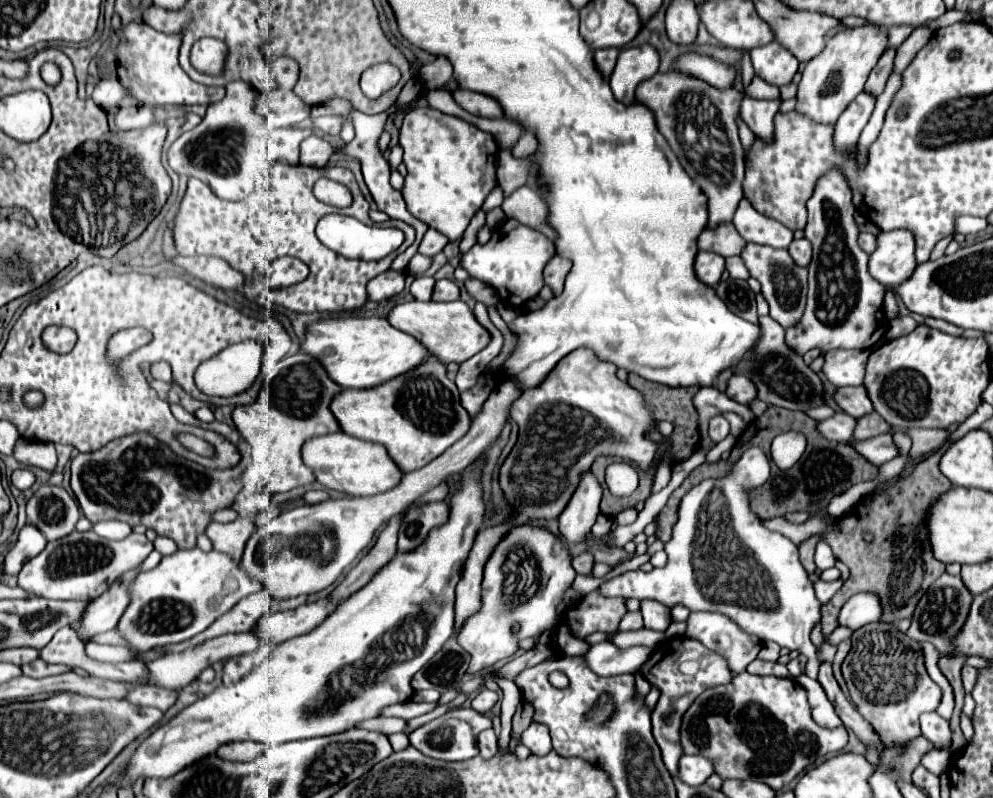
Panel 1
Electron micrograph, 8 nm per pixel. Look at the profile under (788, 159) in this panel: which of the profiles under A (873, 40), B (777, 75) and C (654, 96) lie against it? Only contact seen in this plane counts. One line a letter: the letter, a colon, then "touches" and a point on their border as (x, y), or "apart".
A: touches (811, 120)
B: apart
C: touches (744, 175)

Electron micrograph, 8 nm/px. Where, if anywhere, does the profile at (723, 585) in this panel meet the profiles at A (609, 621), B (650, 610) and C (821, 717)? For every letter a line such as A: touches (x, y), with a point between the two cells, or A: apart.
A: touches (609, 597)
B: touches (656, 600)
C: touches (809, 677)

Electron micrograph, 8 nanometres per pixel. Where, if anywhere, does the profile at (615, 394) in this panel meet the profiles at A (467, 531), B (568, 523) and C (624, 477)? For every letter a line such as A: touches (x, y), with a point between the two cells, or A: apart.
A: touches (459, 578)
B: touches (573, 493)
C: touches (626, 461)

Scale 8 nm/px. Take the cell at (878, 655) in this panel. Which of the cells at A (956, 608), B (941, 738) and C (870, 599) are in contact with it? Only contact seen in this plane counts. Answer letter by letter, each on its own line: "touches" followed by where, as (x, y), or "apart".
A: touches (912, 638)
B: touches (922, 714)
C: touches (866, 625)

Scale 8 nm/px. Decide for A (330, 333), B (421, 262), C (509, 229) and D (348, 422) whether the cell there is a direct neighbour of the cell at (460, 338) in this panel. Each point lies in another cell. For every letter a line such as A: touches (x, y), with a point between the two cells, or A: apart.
A: touches (409, 335)
B: apart
C: apart
D: touches (439, 359)

